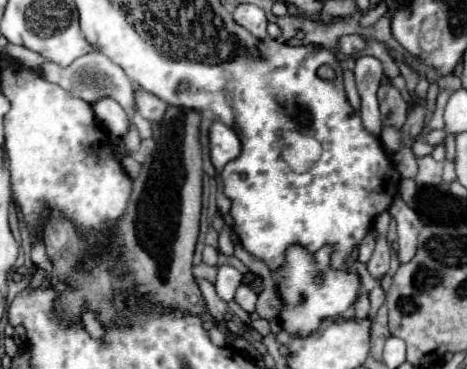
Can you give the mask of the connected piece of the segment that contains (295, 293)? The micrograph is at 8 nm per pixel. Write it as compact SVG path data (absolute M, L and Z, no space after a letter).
M293 244L285 252L285 264L271 272L271 278L277 286L277 294L281 298L279 320L283 330L291 336L305 336L319 330L327 318L343 314L355 300L359 292L359 276L353 272L331 268L329 262L331 250L325 246L315 254L309 254L303 246Z

